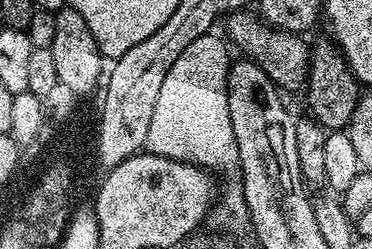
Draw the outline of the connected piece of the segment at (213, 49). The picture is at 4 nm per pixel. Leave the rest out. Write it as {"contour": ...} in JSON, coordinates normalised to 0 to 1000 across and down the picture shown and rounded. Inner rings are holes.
{"contour":[[[562,137],[511,169],[478,249],[468,249],[457,297],[446,297],[425,426],[414,426],[414,474],[403,474],[392,594],[411,627],[532,659],[583,695],[637,687],[640,570],[629,570],[613,422],[618,237],[602,201],[605,165],[594,161],[581,137]]]}

